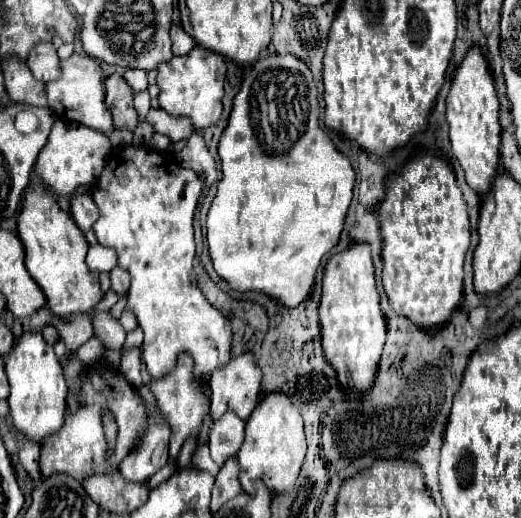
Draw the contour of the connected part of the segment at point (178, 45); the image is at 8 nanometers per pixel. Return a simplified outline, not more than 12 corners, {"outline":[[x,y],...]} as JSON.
{"outline":[[172,25],[172,53],[188,55],[196,45],[180,25]]}

